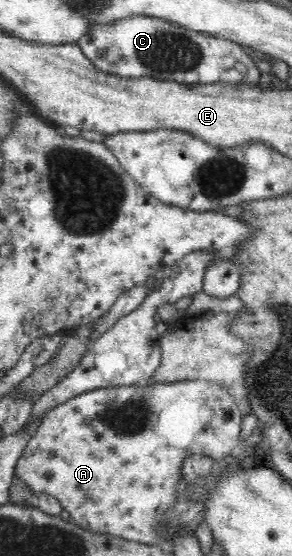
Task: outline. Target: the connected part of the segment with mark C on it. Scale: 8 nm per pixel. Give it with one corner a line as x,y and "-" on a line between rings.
132,16
123,20
106,24
93,25
76,40
82,54
97,69
104,73
121,74
121,77
136,79
151,77
160,81
175,81
186,85
205,85
213,82
262,82
265,77
260,72
251,57
247,56
241,44
217,38
216,36
185,29
172,22
147,16

